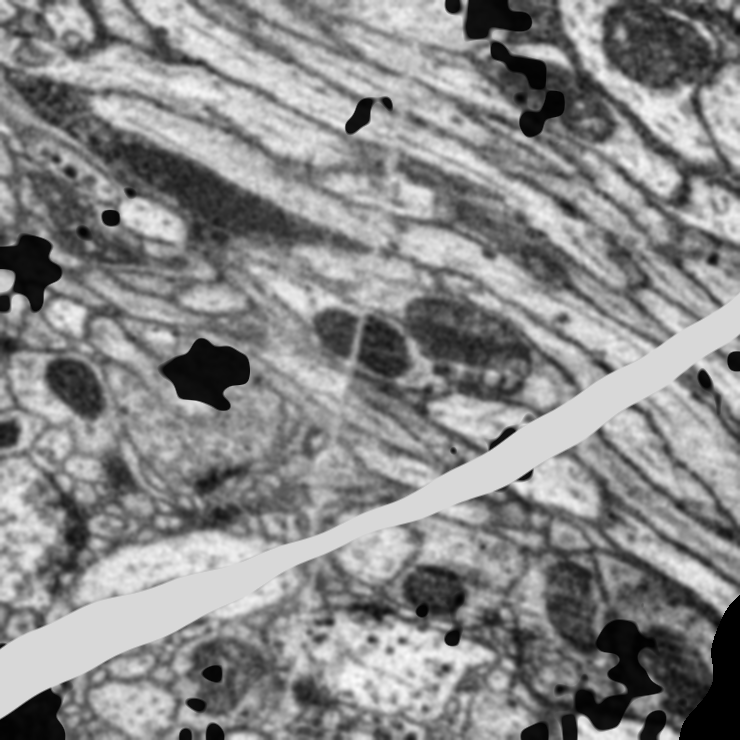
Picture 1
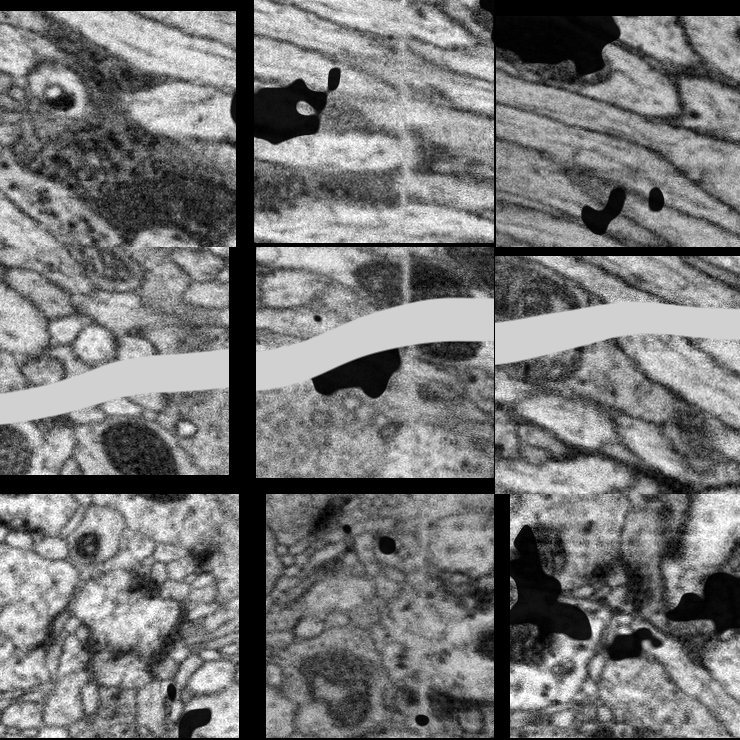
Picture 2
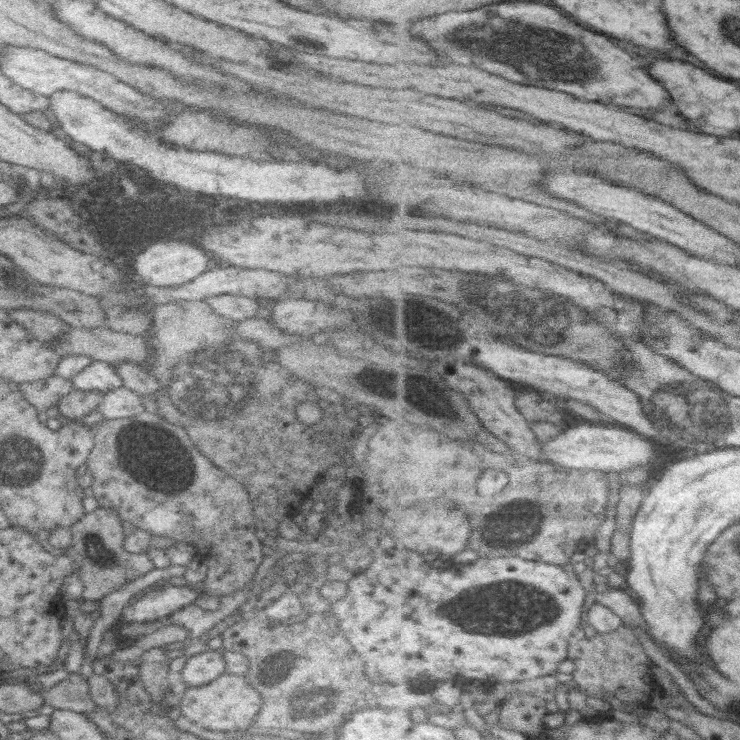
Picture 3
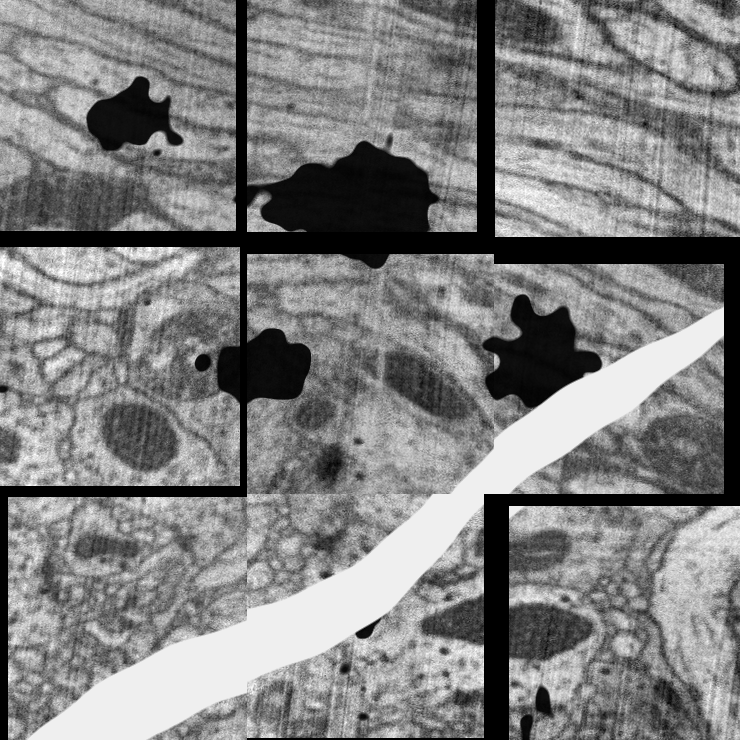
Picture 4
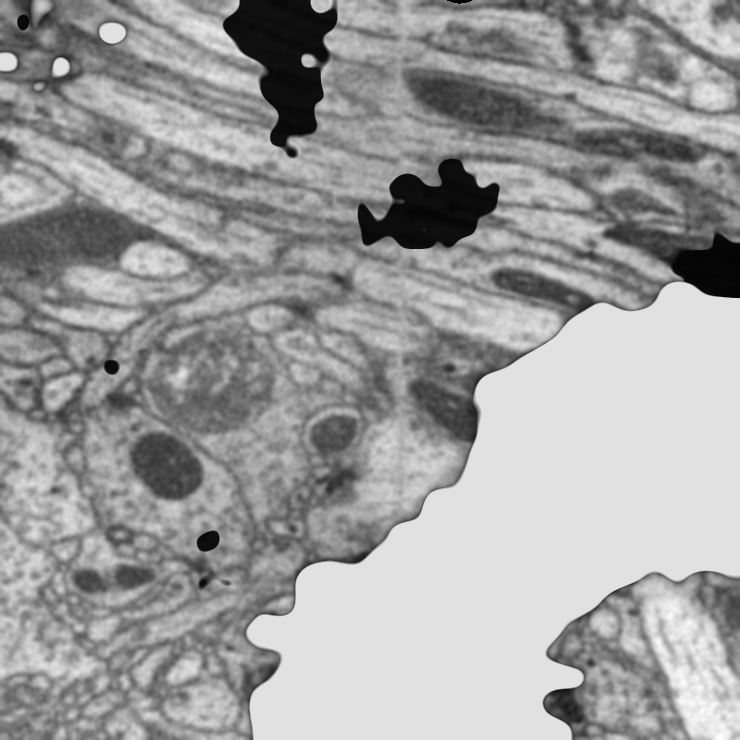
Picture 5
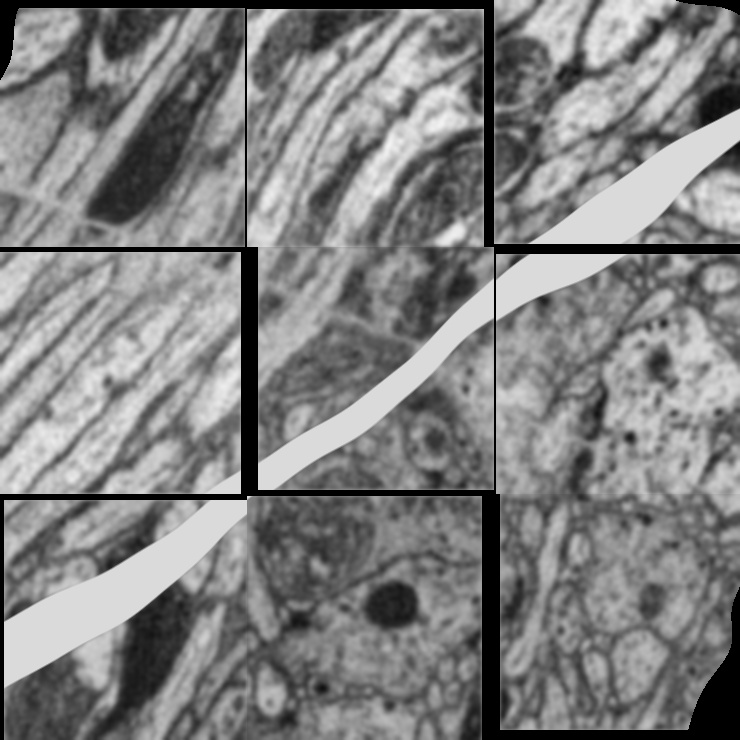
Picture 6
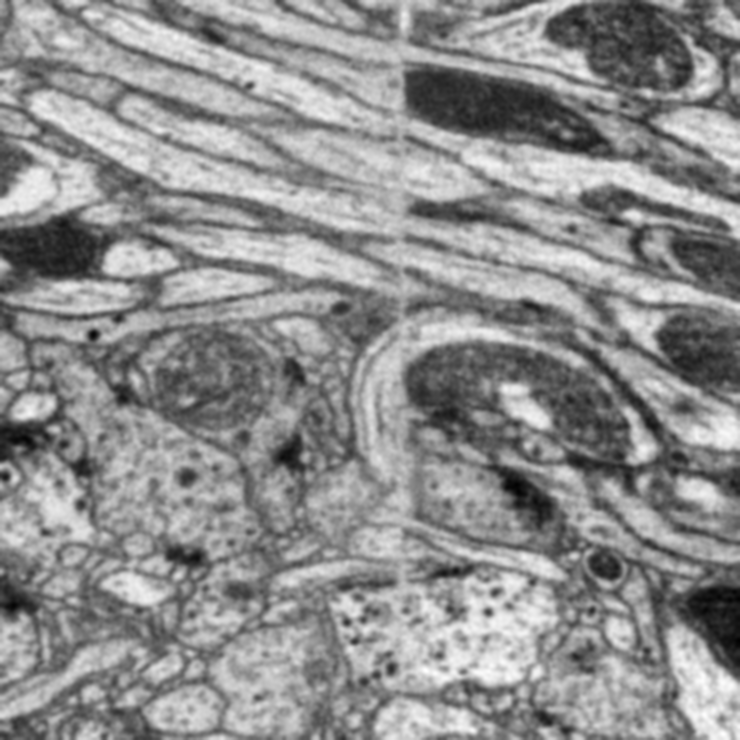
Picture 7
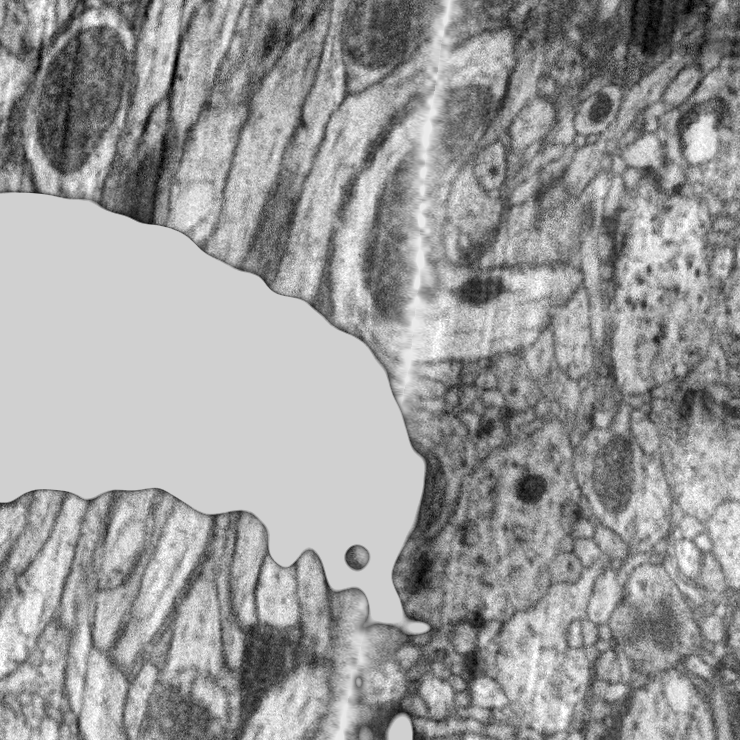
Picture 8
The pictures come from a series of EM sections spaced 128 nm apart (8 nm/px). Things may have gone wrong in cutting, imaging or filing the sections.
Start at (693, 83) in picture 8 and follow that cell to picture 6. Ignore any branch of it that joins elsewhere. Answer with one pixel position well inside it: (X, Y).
(715, 278)

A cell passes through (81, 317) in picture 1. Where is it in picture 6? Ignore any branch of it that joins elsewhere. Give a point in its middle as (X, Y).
(271, 694)

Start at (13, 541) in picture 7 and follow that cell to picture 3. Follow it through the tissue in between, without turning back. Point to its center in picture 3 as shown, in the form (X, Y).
(13, 459)

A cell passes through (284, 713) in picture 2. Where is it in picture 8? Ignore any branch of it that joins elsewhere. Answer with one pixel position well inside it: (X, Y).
(739, 534)

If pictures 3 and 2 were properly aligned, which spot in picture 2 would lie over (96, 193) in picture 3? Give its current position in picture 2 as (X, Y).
(81, 176)

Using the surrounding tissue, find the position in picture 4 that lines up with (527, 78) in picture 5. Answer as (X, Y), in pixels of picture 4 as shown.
(516, 51)

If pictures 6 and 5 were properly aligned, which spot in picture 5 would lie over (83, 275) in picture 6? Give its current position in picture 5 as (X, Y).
(343, 96)

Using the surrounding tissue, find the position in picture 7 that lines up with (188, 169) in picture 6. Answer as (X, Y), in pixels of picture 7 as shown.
(485, 145)

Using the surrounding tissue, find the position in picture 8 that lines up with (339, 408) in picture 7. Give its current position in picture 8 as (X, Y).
(434, 367)

